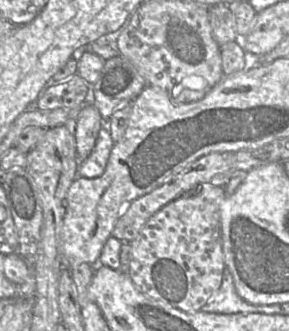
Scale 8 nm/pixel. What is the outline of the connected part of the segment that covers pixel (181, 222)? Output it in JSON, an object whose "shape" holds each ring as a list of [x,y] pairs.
{"shape":[[[211,183],[200,184],[162,207],[148,219],[137,237],[130,242],[131,251],[127,273],[143,294],[186,313],[202,311],[203,306],[222,284],[225,261],[220,213],[227,197],[222,187]]]}

